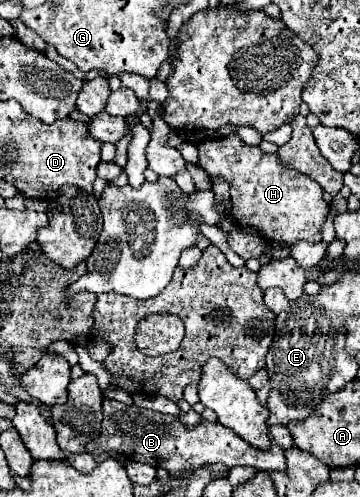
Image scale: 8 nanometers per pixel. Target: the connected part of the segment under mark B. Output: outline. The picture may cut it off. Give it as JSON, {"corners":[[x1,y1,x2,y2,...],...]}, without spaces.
{"corners":[[104,397,102,409,104,409,104,419,102,419,100,435,96,437,96,441,88,443,88,449,92,455,116,451,116,453,122,453,128,461,148,463,152,467,166,469,170,475,192,471,206,463,224,463,228,467,250,465,258,471,286,473,286,451,276,441,272,441,268,451,262,451,248,445,232,429,220,423,202,421,194,429,186,429,178,417,162,415,152,409,140,409,136,405,124,405,108,397]]}

